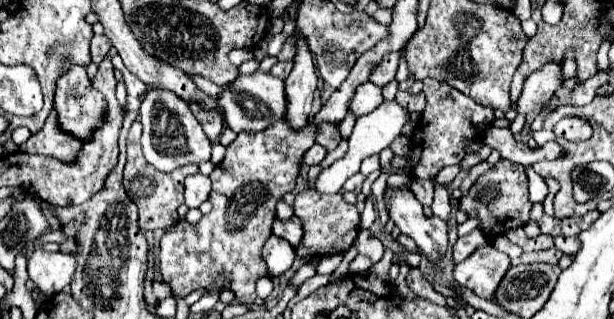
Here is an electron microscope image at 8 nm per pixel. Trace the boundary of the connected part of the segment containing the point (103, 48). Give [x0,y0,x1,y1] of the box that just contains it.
[90,36,110,64]

